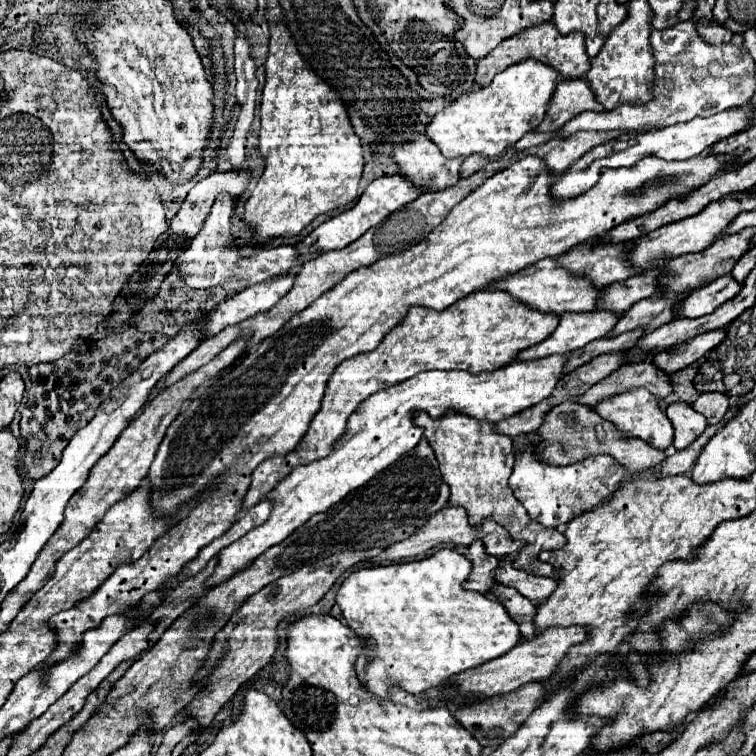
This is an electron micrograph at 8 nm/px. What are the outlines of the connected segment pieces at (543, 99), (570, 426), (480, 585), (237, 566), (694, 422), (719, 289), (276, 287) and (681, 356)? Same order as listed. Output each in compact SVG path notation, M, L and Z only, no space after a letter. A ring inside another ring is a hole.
M534 59L520 61L498 73L488 87L464 93L444 111L436 113L426 127L426 135L446 157L468 157L478 153L488 159L496 159L506 147L540 125L556 83L558 73L552 67Z
M566 401L566 403L560 403L558 407L554 407L546 415L546 421L538 429L538 433L544 437L538 447L540 457L544 461L556 463L556 465L564 465L564 457L570 463L576 463L580 459L584 459L586 455L604 453L604 455L612 455L618 463L622 463L622 467L628 473L626 477L634 477L646 469L660 465L666 459L664 451L656 451L656 447L648 447L648 443L644 443L644 441L624 439L624 435L620 435L620 431L612 429L612 423L602 419L592 407L576 403L576 401Z
M474 541L468 547L468 559L472 561L472 573L464 581L464 587L472 589L472 591L478 591L478 593L486 593L494 585L492 571L496 569L498 559L484 551L482 541Z
M550 355L542 359L530 361L514 361L502 369L492 373L472 375L466 371L426 371L412 379L406 379L398 385L392 385L384 391L370 395L358 411L354 411L348 419L346 433L332 447L332 453L320 461L310 465L296 467L284 481L280 481L266 497L274 503L272 515L260 527L254 527L236 543L228 545L218 553L218 565L204 581L206 589L212 589L224 581L228 581L238 571L246 569L258 555L270 549L276 543L282 543L290 533L294 533L300 525L304 525L312 515L328 511L350 491L358 489L374 475L384 471L404 453L408 453L422 437L422 429L414 425L414 411L426 411L430 417L440 417L446 411L458 411L470 415L480 421L498 423L506 417L512 417L548 395L552 395L556 383L564 377L564 365L568 363L566 355ZM352 423L360 423L358 431Z
M672 403L666 409L666 415L674 427L674 447L678 451L686 449L706 429L704 415L696 413L688 403Z
M730 273L722 275L720 279L714 279L710 285L694 289L692 295L688 295L682 303L680 309L676 311L676 317L702 317L712 313L716 307L738 295L742 289L742 283L738 283Z
M288 273L248 287L238 295L226 299L224 303L220 303L216 311L210 311L208 319L200 325L200 329L204 331L206 337L210 337L220 333L228 325L242 323L254 317L256 313L268 311L278 299L282 299L290 291L292 283L294 283L294 275Z
M714 329L702 333L676 347L668 347L668 351L660 351L660 355L654 355L654 365L672 375L674 371L688 367L690 363L698 361L704 353L712 351L716 345L724 341L724 337L726 337L726 329Z

